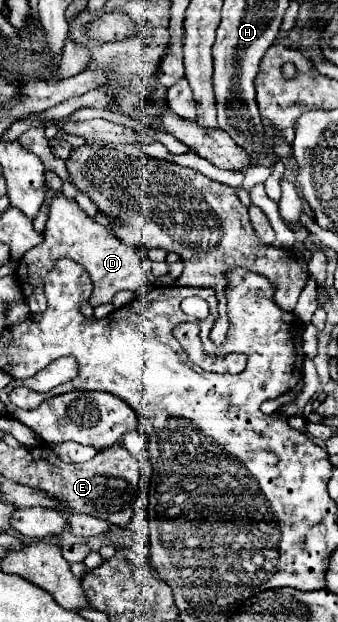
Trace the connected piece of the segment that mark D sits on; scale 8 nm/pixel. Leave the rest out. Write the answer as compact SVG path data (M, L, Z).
M48 185L46 189L46 203L48 203L48 221L44 229L44 241L36 247L24 253L24 257L18 263L18 285L24 293L24 299L30 307L30 313L42 313L46 309L46 295L42 279L46 273L54 267L54 263L62 257L70 257L78 261L88 273L94 283L94 293L90 295L90 305L102 305L110 303L114 293L126 289L126 291L138 291L146 285L150 285L144 269L140 267L140 257L134 247L124 245L120 239L116 239L104 225L90 219L74 199L66 199L62 193L56 193Z

